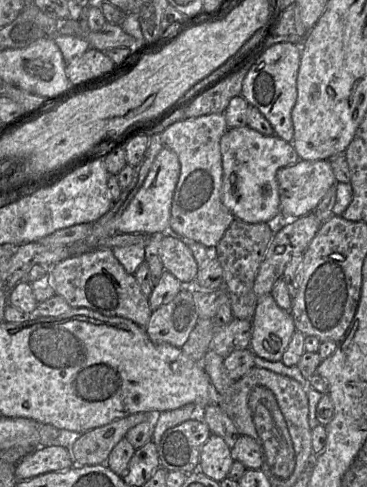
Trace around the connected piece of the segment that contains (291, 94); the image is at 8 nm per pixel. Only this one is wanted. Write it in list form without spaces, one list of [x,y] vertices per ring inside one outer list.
[[[281,42],[266,46],[256,58],[242,83],[241,96],[249,105],[256,107],[262,113],[273,127],[274,134],[286,142],[291,142],[294,135],[291,112],[297,99],[300,59],[300,44]]]

